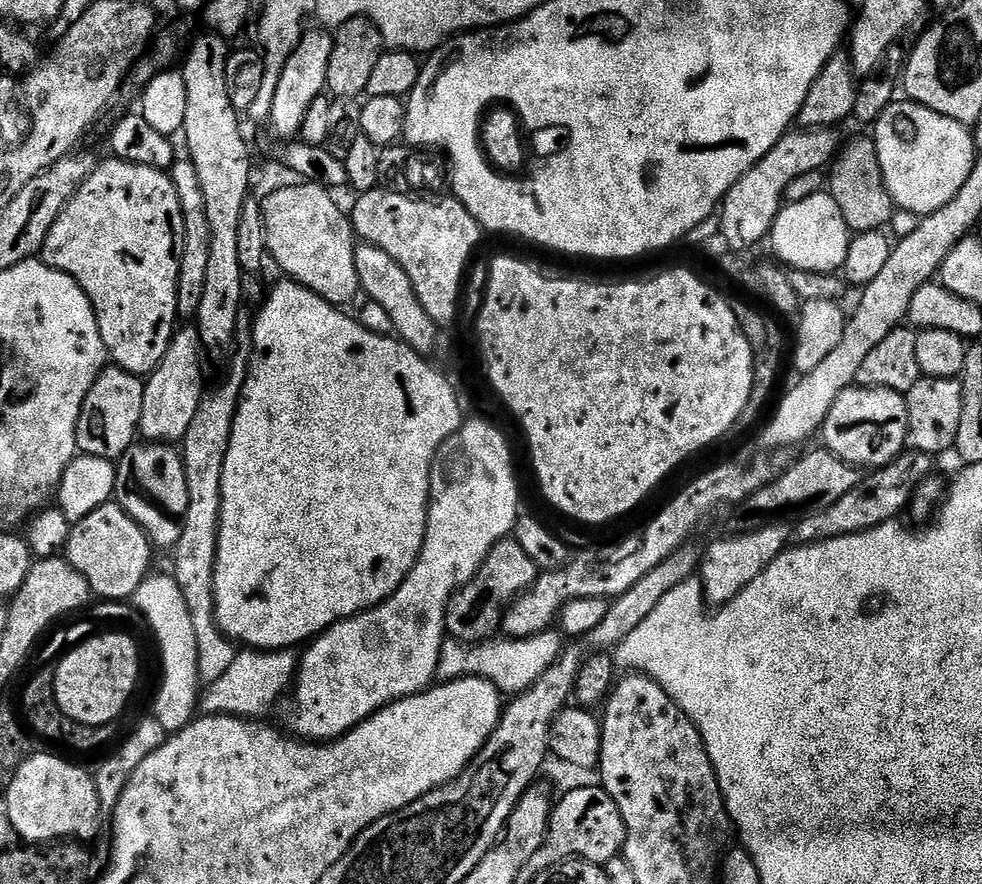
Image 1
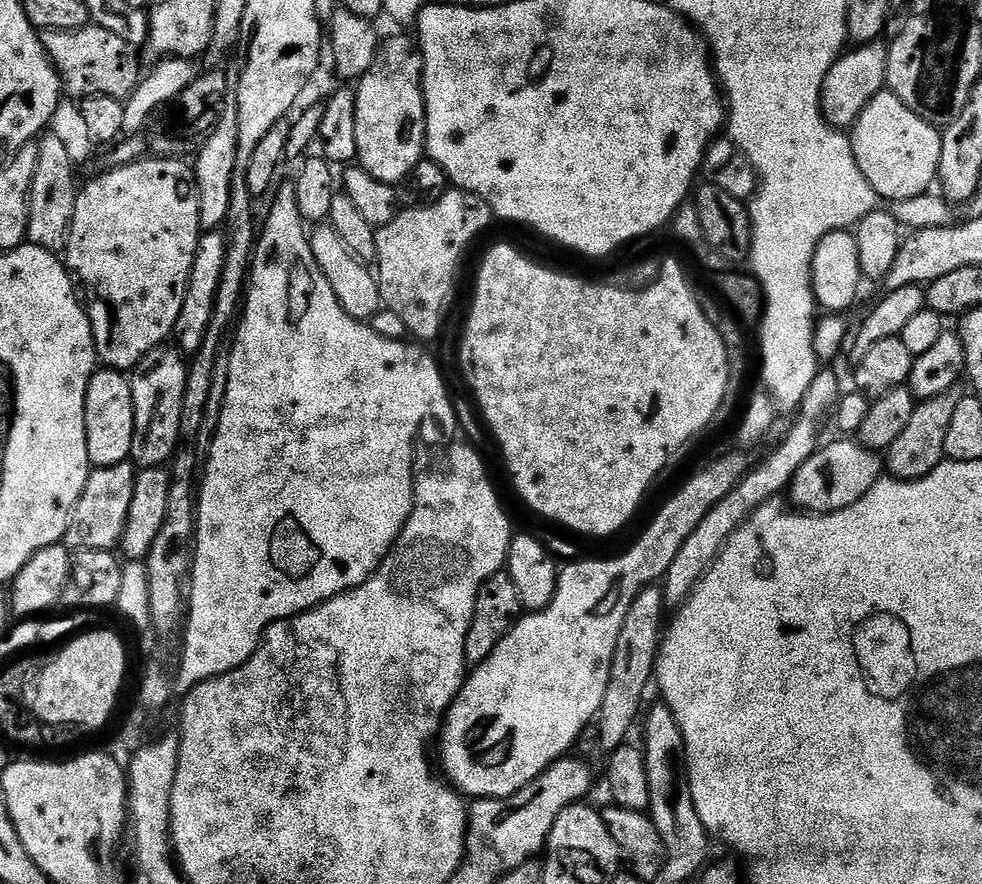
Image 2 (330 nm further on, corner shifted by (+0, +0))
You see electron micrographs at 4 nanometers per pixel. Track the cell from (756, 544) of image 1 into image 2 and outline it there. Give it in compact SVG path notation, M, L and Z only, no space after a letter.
M836 438L833 444L817 447L813 456L806 458L790 485L792 500L804 514L823 514L846 510L865 496L886 472L881 453L872 452L852 438Z

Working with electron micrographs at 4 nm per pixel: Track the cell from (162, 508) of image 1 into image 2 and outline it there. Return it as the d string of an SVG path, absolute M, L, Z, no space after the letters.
M161 346L150 350L150 354L143 356L130 372L136 423L130 460L141 469L167 465L178 446L182 422L182 398L186 394L189 365L179 347L168 347Z

